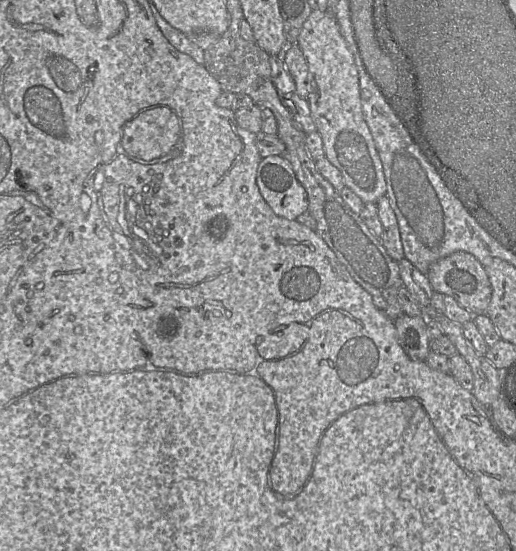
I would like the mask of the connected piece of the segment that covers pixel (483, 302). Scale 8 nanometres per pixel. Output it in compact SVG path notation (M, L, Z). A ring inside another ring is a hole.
M457 251L443 257L430 266L426 276L434 292L451 296L473 315L486 314L492 288L484 266L472 254Z

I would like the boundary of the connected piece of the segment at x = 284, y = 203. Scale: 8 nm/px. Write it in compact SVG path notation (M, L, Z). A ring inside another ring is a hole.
M284 155L262 158L257 170L259 191L272 211L288 220L308 210L308 196Z

